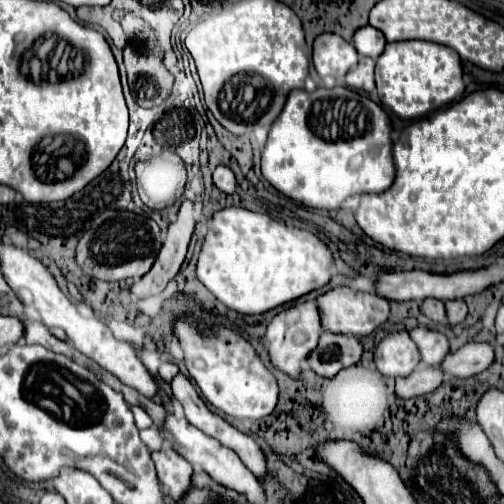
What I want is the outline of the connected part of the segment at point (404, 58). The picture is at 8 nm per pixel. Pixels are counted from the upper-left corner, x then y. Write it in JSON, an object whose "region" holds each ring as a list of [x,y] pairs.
{"region":[[[424,40],[388,44],[376,60],[376,86],[380,102],[394,114],[406,120],[420,118],[462,96],[464,82],[460,56],[450,46]]]}

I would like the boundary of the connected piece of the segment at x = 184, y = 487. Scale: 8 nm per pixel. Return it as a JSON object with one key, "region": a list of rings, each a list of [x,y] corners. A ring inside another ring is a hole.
{"region":[[[162,448],[160,452],[152,452],[152,460],[156,464],[160,484],[168,488],[168,494],[176,502],[180,502],[192,488],[190,484],[194,474],[192,466],[180,454],[174,454],[172,448]]]}

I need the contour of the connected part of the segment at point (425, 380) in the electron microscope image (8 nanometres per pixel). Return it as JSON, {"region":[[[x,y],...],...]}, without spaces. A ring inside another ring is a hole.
{"region":[[[418,366],[410,376],[396,378],[396,396],[406,400],[406,398],[418,398],[422,394],[432,392],[438,388],[444,380],[442,370],[438,366]]]}

